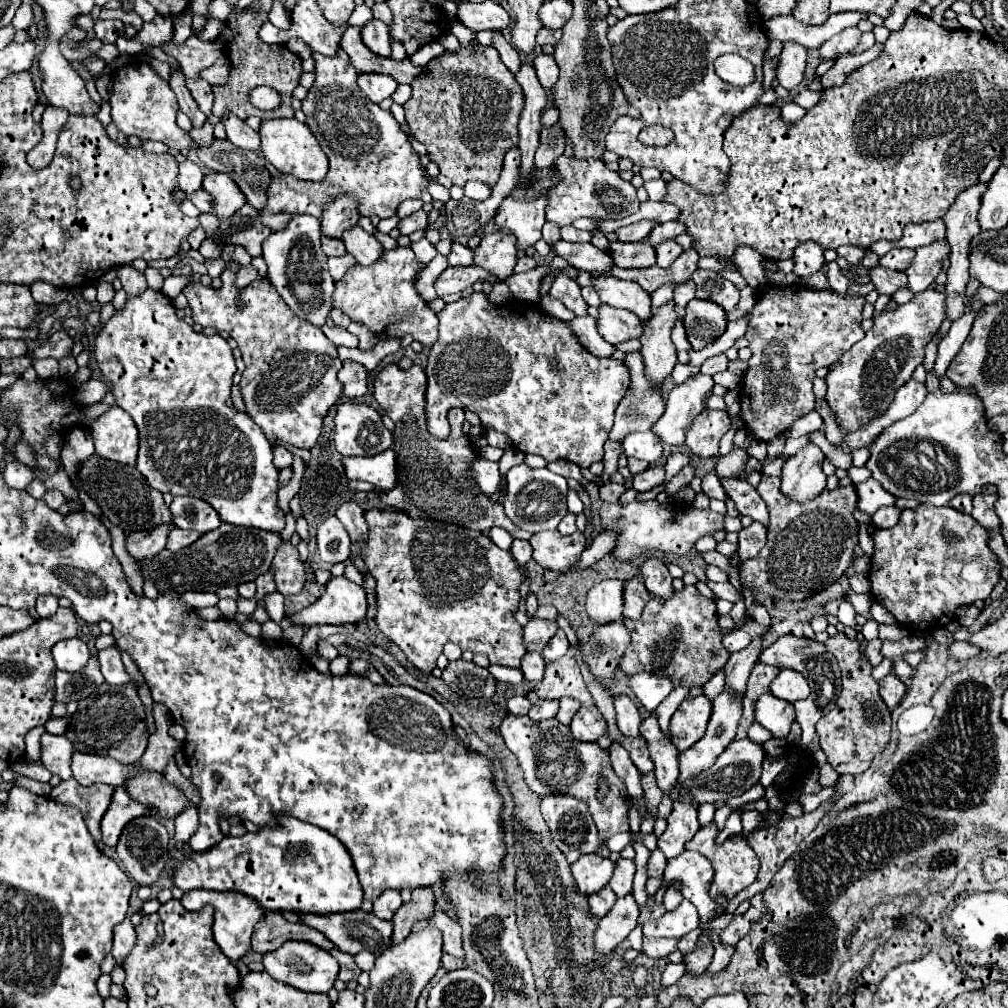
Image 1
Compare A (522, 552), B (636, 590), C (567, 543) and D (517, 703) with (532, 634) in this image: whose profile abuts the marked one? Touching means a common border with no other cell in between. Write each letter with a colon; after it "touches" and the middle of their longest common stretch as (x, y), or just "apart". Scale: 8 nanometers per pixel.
A: apart
B: apart
C: apart
D: apart

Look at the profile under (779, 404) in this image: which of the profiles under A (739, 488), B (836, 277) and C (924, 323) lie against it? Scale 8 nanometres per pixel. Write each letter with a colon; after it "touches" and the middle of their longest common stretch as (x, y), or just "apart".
A: apart
B: touches (837, 291)
C: touches (848, 350)

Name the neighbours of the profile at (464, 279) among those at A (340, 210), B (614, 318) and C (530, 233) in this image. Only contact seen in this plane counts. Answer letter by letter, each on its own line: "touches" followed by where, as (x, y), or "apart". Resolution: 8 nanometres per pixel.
A: apart
B: apart
C: apart

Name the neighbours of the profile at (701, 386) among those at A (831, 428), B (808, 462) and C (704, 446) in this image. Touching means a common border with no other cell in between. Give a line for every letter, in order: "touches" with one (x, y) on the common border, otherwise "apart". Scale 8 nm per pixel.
A: apart
B: apart
C: touches (691, 425)

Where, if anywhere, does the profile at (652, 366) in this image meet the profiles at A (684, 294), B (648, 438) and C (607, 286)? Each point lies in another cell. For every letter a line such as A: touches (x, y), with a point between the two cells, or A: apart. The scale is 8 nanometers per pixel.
A: touches (675, 307)
B: apart
C: touches (650, 316)

